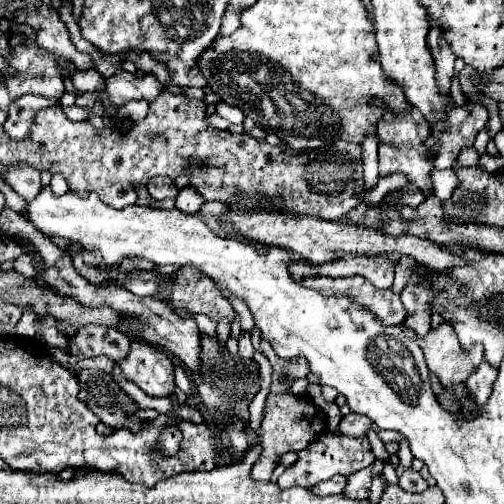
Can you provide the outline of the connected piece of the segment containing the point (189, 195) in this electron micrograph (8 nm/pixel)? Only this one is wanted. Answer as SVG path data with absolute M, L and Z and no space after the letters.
M186 187L180 191L178 199L176 199L176 207L180 211L186 211L186 213L198 213L200 209L200 197L198 197L198 191L194 191L192 187Z

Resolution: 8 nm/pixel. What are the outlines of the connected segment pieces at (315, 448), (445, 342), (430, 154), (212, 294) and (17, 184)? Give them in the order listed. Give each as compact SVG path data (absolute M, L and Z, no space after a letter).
M322 433L322 435L318 435L318 439L314 443L310 443L310 447L306 447L304 451L298 453L298 461L280 475L278 485L282 489L288 489L288 487L308 487L310 489L334 475L348 477L354 471L360 471L360 469L372 465L374 461L376 461L376 457L370 451L370 443L366 437L346 437L346 435Z
M442 323L438 329L432 329L422 339L418 339L412 331L406 331L406 327L402 329L410 339L418 343L430 373L438 375L444 387L464 383L482 361L482 347L462 351L458 337L454 335L454 329L450 329L450 323Z
M412 107L410 113L400 113L400 115L392 115L390 109L386 109L386 115L382 119L382 123L378 123L378 137L382 139L380 143L380 177L388 177L394 173L402 173L408 177L408 181L412 181L418 189L422 189L422 193L428 197L432 195L432 181L430 175L434 171L434 165L430 163L430 159L434 159L434 151L430 151L430 147L424 147L424 141L432 135L432 127L426 123L426 119L422 117L422 113Z
M182 267L176 273L170 301L172 305L182 307L190 313L204 313L214 321L220 321L222 317L232 321L234 317L232 305L222 295L218 295L214 281L206 279L206 275L198 275L194 267Z
M8 167L6 181L16 193L22 195L22 199L26 203L30 203L30 199L34 195L38 195L38 189L42 187L40 171L32 169L32 167Z

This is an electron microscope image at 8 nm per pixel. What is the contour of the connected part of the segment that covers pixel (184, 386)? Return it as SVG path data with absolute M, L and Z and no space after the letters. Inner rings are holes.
M176 365L176 371L174 371L174 379L176 379L176 385L186 393L186 395L192 395L192 383L190 383L190 377L188 377L188 371L186 367L182 365Z

